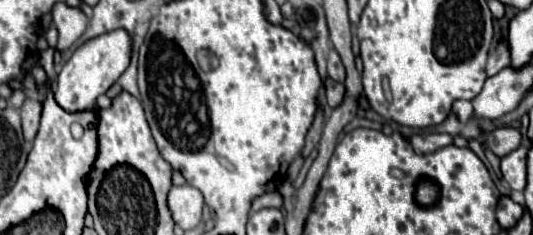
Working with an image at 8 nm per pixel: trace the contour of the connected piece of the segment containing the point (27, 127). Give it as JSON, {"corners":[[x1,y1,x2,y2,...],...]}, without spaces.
{"corners":[[27,98,25,104,19,108,21,122,23,122,23,136,25,140,33,140,39,130,39,118,41,118,41,104,35,98]]}

